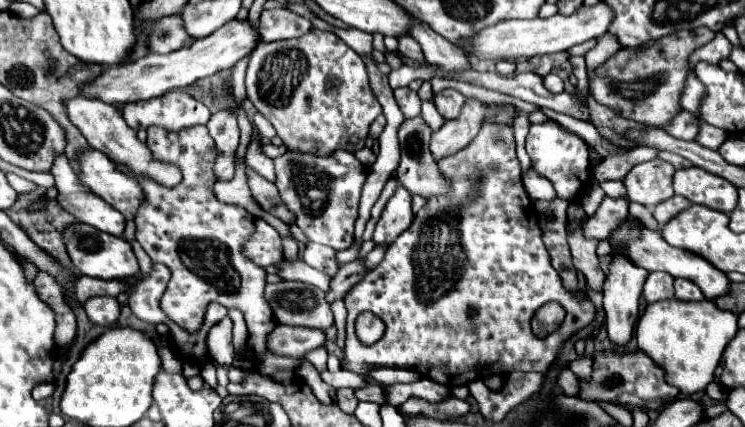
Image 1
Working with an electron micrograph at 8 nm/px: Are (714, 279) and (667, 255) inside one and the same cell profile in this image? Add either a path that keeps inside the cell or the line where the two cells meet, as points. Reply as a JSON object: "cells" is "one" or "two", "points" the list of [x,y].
{"cells":"one","points":[[714,276]]}

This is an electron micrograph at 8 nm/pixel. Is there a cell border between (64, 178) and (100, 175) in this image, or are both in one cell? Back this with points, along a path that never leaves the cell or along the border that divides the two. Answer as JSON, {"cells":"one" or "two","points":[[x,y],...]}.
{"cells":"two","points":[[78,175],[80,183],[83,183],[84,187],[88,188],[88,191],[94,192],[97,196],[100,196],[100,199],[108,202],[118,211]]}

